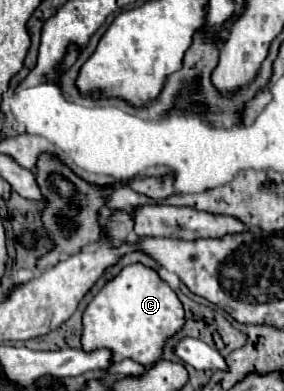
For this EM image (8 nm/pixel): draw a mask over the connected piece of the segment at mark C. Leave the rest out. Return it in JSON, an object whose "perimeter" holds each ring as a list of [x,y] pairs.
{"perimeter":[[[141,262],[125,266],[113,280],[109,280],[83,312],[81,348],[95,352],[99,348],[111,350],[111,362],[131,358],[143,366],[157,362],[171,336],[185,326],[185,310],[175,290],[159,276],[155,268]]]}

